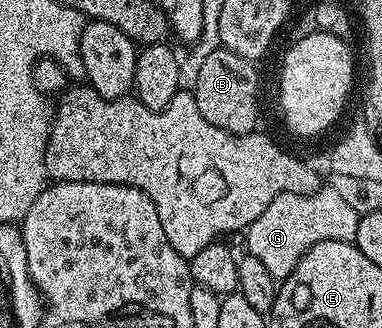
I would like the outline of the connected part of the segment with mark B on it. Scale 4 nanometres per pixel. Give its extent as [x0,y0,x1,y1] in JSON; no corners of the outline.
[192,46,259,136]

